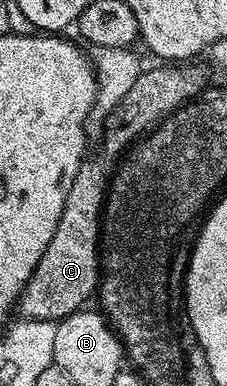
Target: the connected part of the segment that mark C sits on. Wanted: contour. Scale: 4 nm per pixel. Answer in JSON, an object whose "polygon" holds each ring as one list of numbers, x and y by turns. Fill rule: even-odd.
{"polygon":[[156,63,153,69,145,68,138,75,138,79,134,79,134,87,130,87,130,91,126,91,126,95,122,97,120,102,118,102,113,109,107,114,108,117,104,121,104,142,100,145,100,150,96,154,85,156,84,162,78,167,78,175,74,175,74,183,70,187,70,191,66,195,66,203,64,204,64,210,62,215,58,219,58,227,54,227,54,235,50,239,50,243,46,247,46,251,42,255,42,259,38,259,38,267,34,267,34,271,30,275,28,284,24,286,23,293,20,294,18,298,18,313,21,318,30,321,54,321,60,322,64,317,68,317,71,313,77,313,83,310,88,300,93,300,94,294,98,289,98,282,100,279,100,259,102,256,102,210,104,208,104,199,108,191,108,186,110,184,110,174,115,170,118,162,121,160,122,154,139,138,141,135,147,134,149,131,156,128,165,117,168,117,172,112,182,105,187,105,189,101,193,100,205,88,204,77,196,69,184,69,188,67,177,67,172,63]]}

